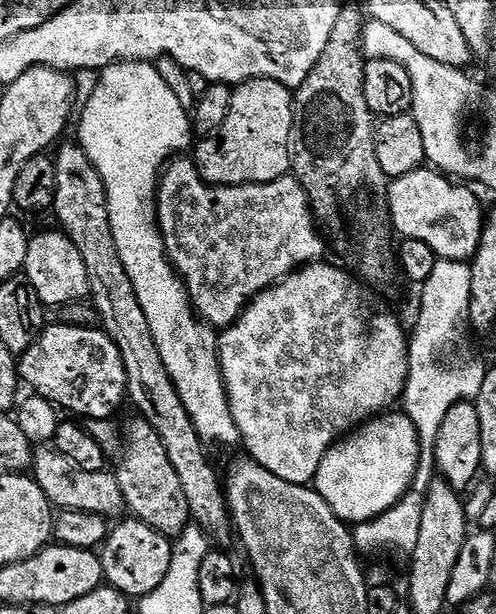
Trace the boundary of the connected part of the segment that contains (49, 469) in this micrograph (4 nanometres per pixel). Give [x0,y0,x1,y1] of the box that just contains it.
[30,445,125,521]

